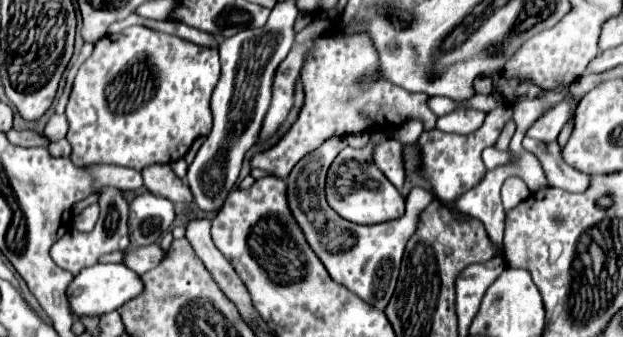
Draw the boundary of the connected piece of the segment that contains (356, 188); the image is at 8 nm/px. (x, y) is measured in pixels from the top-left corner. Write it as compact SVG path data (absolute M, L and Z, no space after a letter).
M373 134L365 148L343 148L327 174L327 200L331 208L345 220L357 224L379 224L393 218L399 218L405 212L405 198L397 192L393 184L379 172L373 162L375 144L379 144L379 136Z

